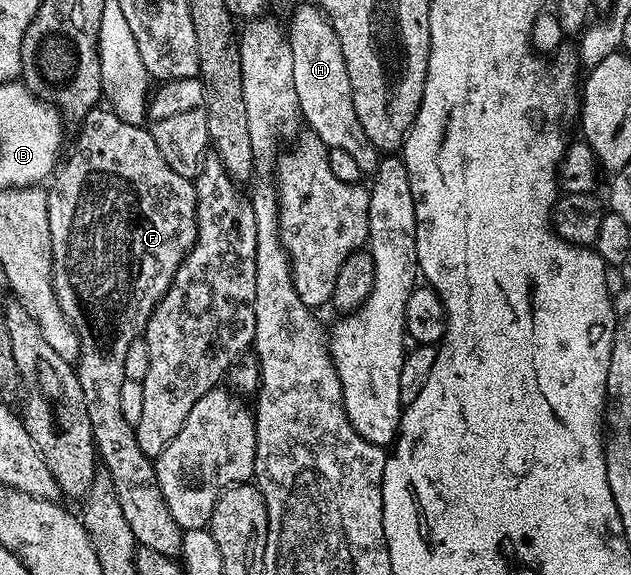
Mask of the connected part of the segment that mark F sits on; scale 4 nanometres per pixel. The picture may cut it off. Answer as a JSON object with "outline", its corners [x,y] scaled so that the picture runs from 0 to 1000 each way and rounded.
{"outline":[[[152,184],[132,203],[124,217],[124,223],[127,221],[125,238],[119,243],[119,259],[114,261],[113,273],[106,278],[106,287],[103,287],[103,278],[98,290],[86,301],[84,311],[79,315],[79,320],[82,318],[81,327],[73,329],[74,363],[78,365],[78,407],[81,409],[81,489],[84,490],[87,517],[100,541],[100,551],[113,562],[125,590],[122,645],[128,664],[128,685],[135,685],[135,706],[141,720],[144,753],[151,763],[151,783],[162,812],[176,828],[176,837],[185,859],[185,873],[192,873],[192,894],[198,894],[198,908],[204,908],[204,922],[211,922],[216,948],[236,957],[249,957],[249,963],[261,963],[277,970],[290,957],[292,920],[284,918],[281,908],[274,908],[274,897],[268,894],[268,880],[261,873],[261,866],[255,859],[255,845],[249,838],[241,795],[231,793],[223,783],[223,776],[217,776],[214,746],[204,734],[198,734],[198,720],[192,720],[192,671],[198,661],[198,614],[204,610],[204,602],[211,602],[214,591],[222,590],[231,579],[233,562],[242,546],[242,539],[252,530],[252,522],[257,515],[268,504],[268,497],[274,490],[287,456],[296,447],[296,438],[309,426],[309,416],[312,414],[309,322],[298,308],[281,303],[281,296],[274,296],[268,289],[268,282],[261,282],[255,261],[249,261],[249,247],[242,247],[242,233],[233,228],[227,216],[206,216],[193,209],[185,197],[174,191],[162,195],[160,190],[162,186]]]}

